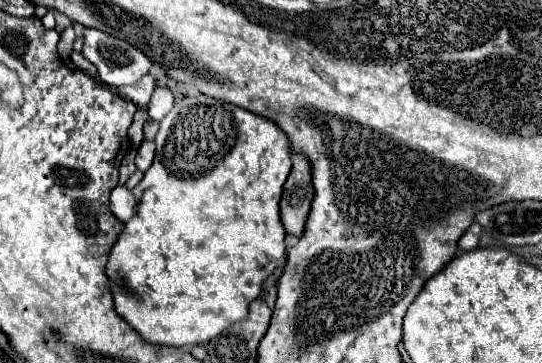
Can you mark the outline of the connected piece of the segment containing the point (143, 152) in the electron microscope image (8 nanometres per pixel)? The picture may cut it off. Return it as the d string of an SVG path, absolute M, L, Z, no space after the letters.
M142 142L142 144L138 146L136 160L134 160L138 170L146 172L146 170L150 168L150 164L152 164L152 160L154 160L154 148L156 148L156 144L154 144L154 142Z

